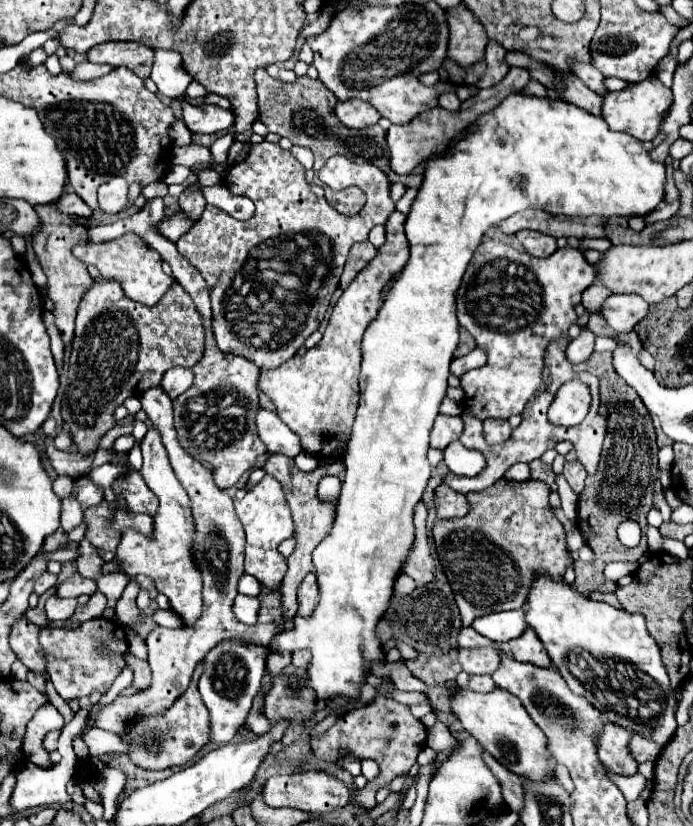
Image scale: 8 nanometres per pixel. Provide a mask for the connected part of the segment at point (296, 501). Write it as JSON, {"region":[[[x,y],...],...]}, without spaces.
{"region":[[[269,454],[263,470],[267,474],[273,474],[281,484],[283,484],[283,490],[285,490],[285,496],[287,496],[287,502],[291,506],[291,512],[293,512],[293,522],[295,522],[295,540],[297,540],[297,548],[295,552],[287,558],[289,562],[289,570],[283,578],[283,618],[289,618],[289,616],[295,616],[297,612],[297,588],[299,584],[303,582],[303,578],[309,574],[309,572],[315,572],[315,566],[313,566],[313,560],[311,560],[311,554],[315,550],[315,546],[331,532],[331,526],[335,522],[335,508],[333,504],[323,504],[319,498],[317,498],[317,484],[319,480],[325,476],[325,474],[341,474],[345,470],[345,466],[341,462],[333,462],[333,464],[327,464],[327,466],[319,466],[315,468],[313,472],[301,472],[293,458],[285,456],[285,454]]]}

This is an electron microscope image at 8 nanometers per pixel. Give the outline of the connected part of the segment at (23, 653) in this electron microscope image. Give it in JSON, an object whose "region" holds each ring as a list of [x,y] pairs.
{"region":[[[23,614],[11,626],[9,644],[11,644],[11,650],[17,654],[17,658],[31,672],[41,674],[41,676],[47,676],[47,658],[45,658],[43,646],[39,642],[39,632],[41,632],[41,626],[29,622],[27,616]]]}

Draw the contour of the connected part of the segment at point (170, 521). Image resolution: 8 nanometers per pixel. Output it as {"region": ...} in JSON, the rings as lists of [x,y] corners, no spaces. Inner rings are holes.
{"region":[[[151,426],[141,442],[143,448],[143,466],[141,476],[147,482],[147,486],[155,492],[159,498],[159,510],[153,516],[155,518],[155,536],[143,536],[141,532],[123,532],[123,540],[115,552],[115,562],[119,562],[119,568],[127,576],[145,574],[155,580],[157,590],[163,590],[163,594],[169,598],[171,610],[183,620],[183,626],[191,628],[202,614],[203,598],[202,574],[195,564],[195,550],[193,550],[193,538],[195,538],[195,522],[191,516],[189,496],[179,484],[177,476],[173,474],[173,468],[169,464],[167,452],[161,442],[161,434],[155,426]]]}

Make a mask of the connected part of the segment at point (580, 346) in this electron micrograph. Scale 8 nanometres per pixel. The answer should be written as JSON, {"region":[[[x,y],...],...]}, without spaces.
{"region":[[[593,332],[581,334],[579,338],[571,340],[565,350],[567,360],[571,360],[571,364],[581,364],[583,360],[587,360],[593,354],[593,340],[595,340]]]}

